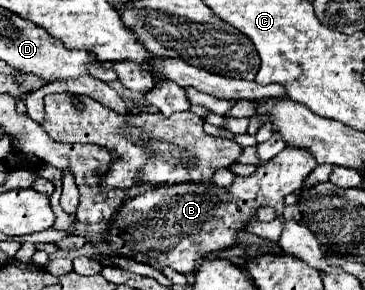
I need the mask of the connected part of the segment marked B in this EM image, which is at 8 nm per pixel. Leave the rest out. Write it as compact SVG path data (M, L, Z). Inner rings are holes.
M288 146L276 158L260 164L252 176L236 176L228 188L216 184L174 184L144 192L128 200L112 222L112 250L156 268L170 266L188 274L194 270L198 258L232 246L236 242L236 232L256 214L258 206L272 206L276 216L280 216L284 196L300 190L304 178L316 168L316 164L316 158L312 158L308 150Z

